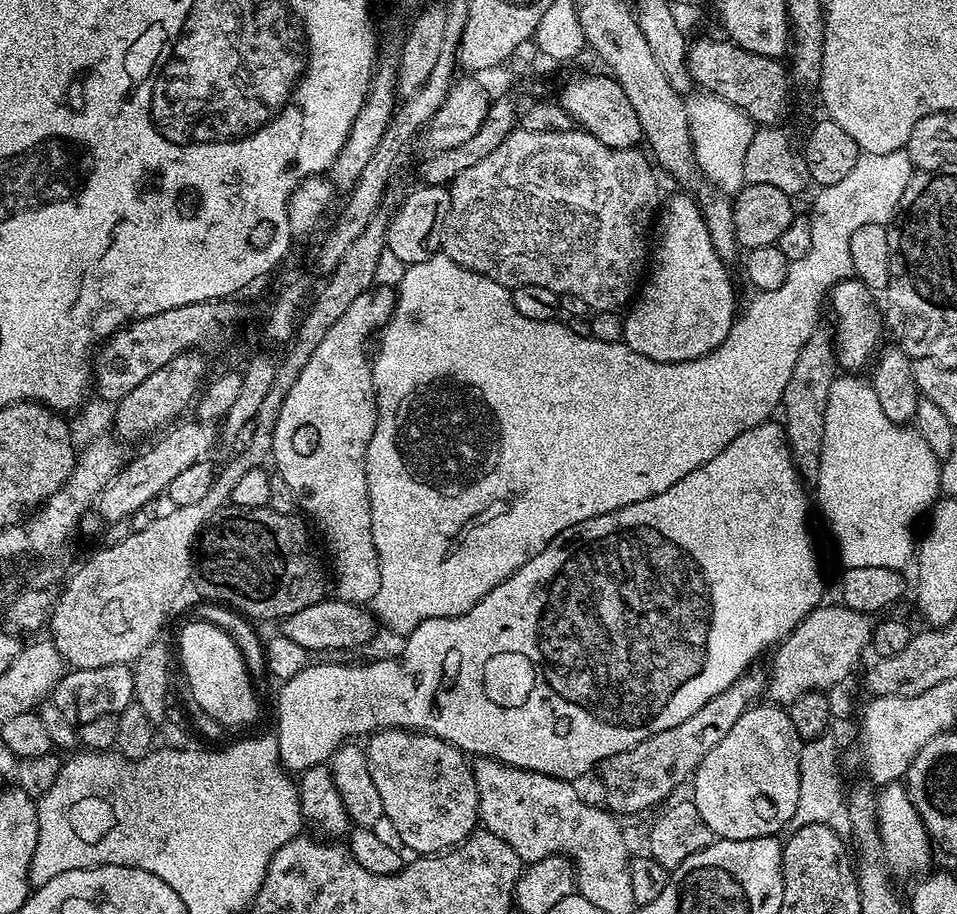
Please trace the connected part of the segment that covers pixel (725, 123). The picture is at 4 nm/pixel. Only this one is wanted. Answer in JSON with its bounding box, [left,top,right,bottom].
[688,94,754,194]

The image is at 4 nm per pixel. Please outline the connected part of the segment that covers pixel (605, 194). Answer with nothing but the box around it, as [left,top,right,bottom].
[442,130,662,312]

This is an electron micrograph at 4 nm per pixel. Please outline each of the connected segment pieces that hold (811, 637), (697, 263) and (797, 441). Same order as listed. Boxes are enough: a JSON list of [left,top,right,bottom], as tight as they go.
[[766,602,875,706],[623,194,738,364],[782,331,838,482]]

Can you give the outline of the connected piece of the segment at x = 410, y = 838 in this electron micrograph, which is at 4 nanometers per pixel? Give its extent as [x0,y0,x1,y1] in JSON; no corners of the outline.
[366,728,478,853]

